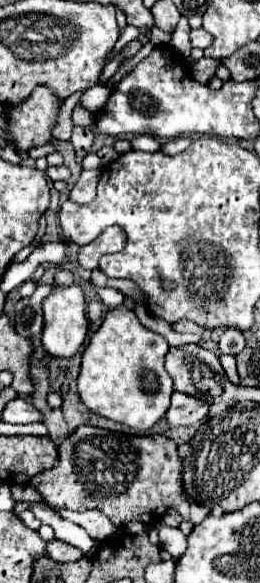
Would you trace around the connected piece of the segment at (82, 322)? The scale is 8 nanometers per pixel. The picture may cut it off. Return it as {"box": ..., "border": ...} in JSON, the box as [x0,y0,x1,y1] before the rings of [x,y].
{"box":[42,284,88,358],"border":[[[72,284],[68,288],[54,286],[52,294],[44,300],[44,330],[42,330],[42,346],[48,356],[52,358],[72,358],[88,332],[88,318],[86,318],[86,302],[84,292],[80,286]]]}

